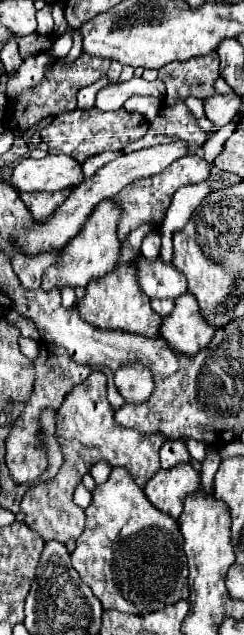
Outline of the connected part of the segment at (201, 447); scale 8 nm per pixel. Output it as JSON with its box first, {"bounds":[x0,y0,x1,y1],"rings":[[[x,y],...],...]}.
{"bounds":[184,438,206,460],"rings":[[[184,438],[184,442],[186,442],[186,446],[188,446],[194,460],[204,460],[206,458],[206,444],[198,444],[198,442],[188,440],[188,438]]]}

